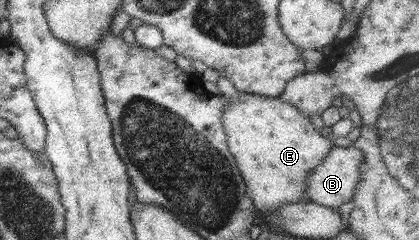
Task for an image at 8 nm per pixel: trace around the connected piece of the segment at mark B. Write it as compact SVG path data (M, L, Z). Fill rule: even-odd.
M333 147L329 150L323 164L315 166L307 178L306 202L322 204L333 208L347 210L354 198L357 182L361 180L361 166L365 162L363 151L357 147Z

